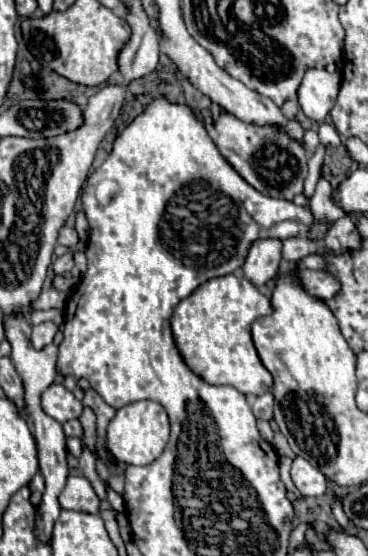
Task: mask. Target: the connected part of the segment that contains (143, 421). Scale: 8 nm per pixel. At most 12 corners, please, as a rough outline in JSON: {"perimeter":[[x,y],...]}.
{"perimeter":[[157,401],[117,409],[107,445],[127,465],[149,465],[169,441]]}

